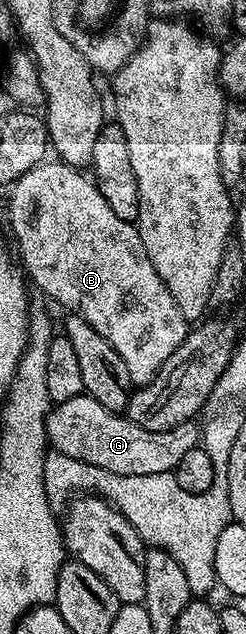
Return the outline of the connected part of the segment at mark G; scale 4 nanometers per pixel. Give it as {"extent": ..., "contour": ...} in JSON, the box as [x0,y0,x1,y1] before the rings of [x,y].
{"extent":[46,393,200,477],"contour":[[[85,393],[72,397],[72,401],[57,404],[46,419],[46,438],[53,450],[64,453],[68,457],[76,457],[76,461],[84,461],[88,465],[96,465],[100,469],[108,469],[108,473],[116,473],[124,477],[144,477],[147,473],[164,473],[169,476],[176,465],[180,465],[184,453],[188,449],[199,446],[200,427],[197,422],[181,423],[167,431],[153,431],[136,425],[126,418],[125,414],[109,411],[90,395]]]}

